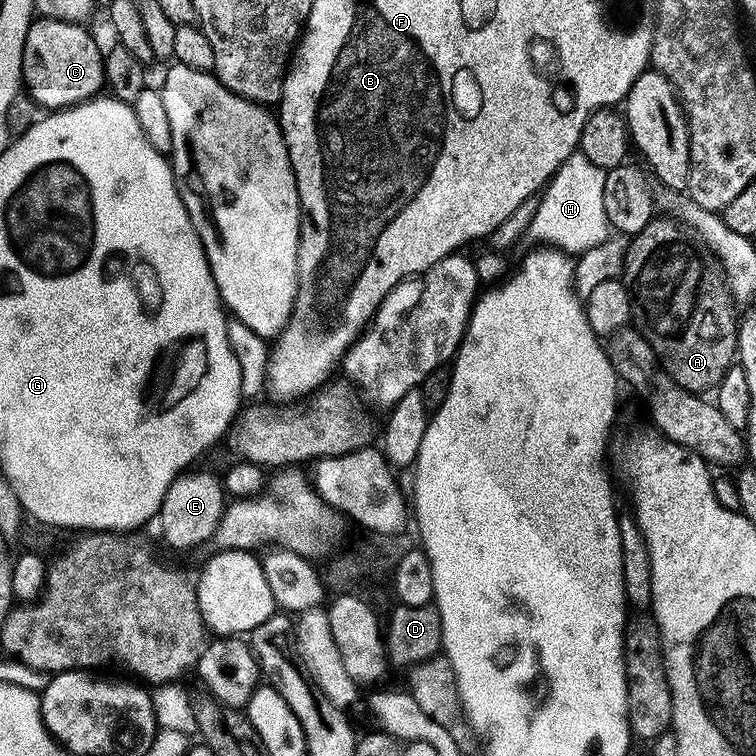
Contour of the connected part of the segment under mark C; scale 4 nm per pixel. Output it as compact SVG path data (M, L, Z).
M51 18L33 19L24 43L22 84L26 89L27 95L31 96L41 109L59 110L62 108L73 108L75 104L82 104L85 100L93 99L105 87L105 53L102 51L102 48L100 52L95 38L86 29L87 27L84 24L71 24L65 20L54 20Z

